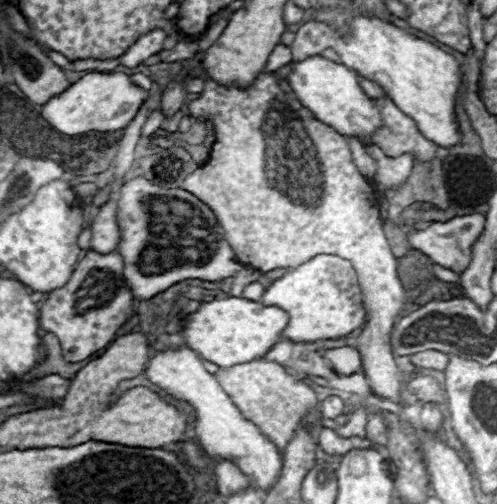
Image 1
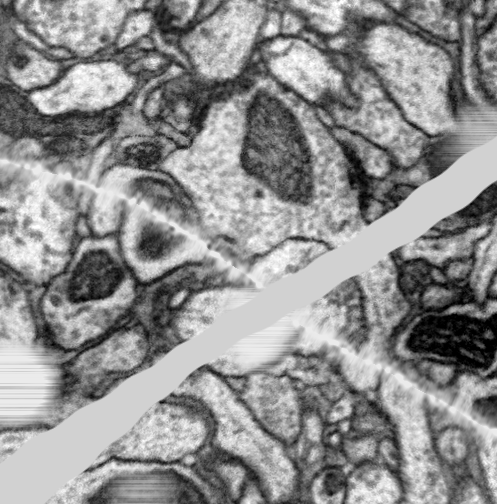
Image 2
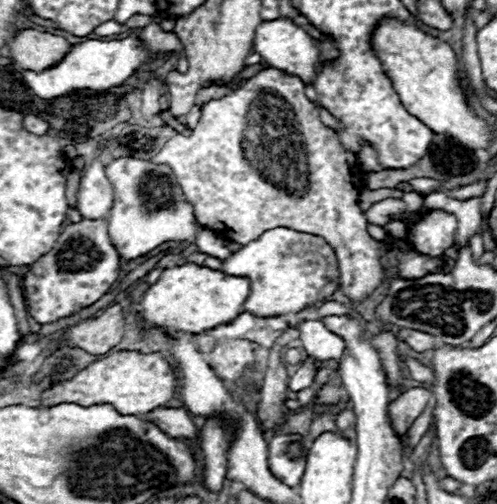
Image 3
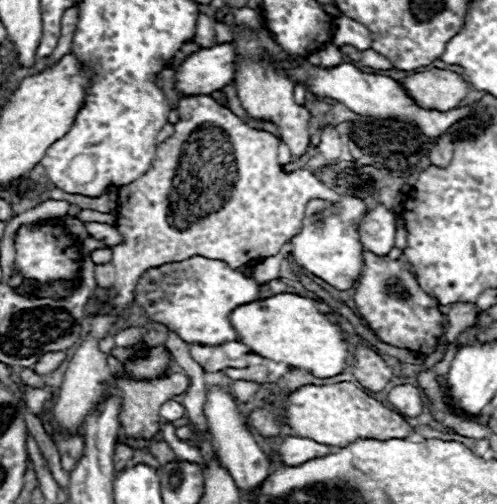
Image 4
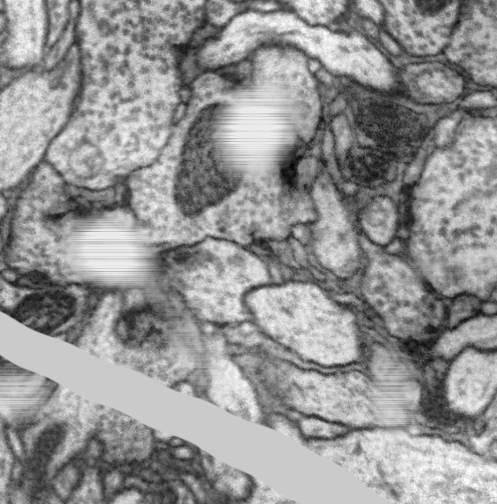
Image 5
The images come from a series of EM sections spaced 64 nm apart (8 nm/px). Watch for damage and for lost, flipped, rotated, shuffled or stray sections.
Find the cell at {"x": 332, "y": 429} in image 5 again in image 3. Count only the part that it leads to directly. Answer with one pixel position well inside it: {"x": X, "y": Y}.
{"x": 176, "y": 423}

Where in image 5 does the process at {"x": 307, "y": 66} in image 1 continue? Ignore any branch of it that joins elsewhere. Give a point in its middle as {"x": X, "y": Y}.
{"x": 355, "y": 56}

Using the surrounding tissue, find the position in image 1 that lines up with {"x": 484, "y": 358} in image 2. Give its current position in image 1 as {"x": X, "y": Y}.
{"x": 483, "y": 350}

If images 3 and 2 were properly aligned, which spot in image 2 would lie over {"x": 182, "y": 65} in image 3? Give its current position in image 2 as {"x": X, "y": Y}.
{"x": 183, "y": 81}

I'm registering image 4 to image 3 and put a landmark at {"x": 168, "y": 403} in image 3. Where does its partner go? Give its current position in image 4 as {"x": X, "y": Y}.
{"x": 300, "y": 435}

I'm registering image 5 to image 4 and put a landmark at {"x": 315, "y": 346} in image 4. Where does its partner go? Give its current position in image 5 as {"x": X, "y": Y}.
{"x": 321, "y": 334}

